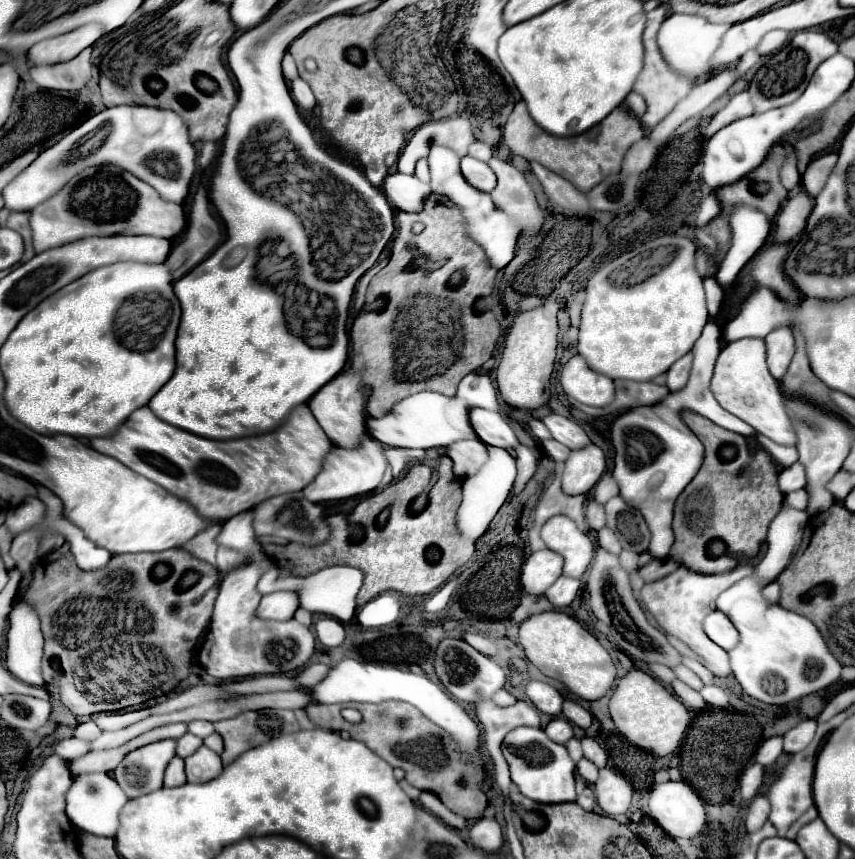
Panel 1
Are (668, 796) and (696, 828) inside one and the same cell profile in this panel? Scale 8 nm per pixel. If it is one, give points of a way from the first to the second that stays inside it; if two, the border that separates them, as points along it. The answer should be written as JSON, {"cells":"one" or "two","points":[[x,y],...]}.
{"cells":"one","points":[[681,812]]}

